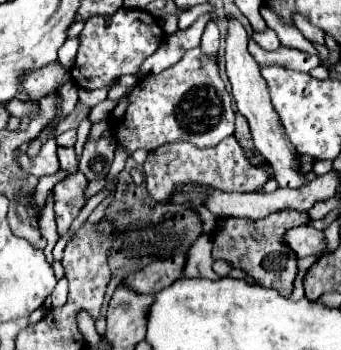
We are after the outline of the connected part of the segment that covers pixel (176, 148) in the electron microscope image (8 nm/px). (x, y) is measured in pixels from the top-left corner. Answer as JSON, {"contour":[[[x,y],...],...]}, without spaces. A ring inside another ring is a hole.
{"contour":[[[233,135],[225,137],[213,149],[197,149],[193,143],[187,143],[187,141],[165,143],[159,149],[149,151],[143,163],[143,169],[147,177],[149,197],[159,203],[169,203],[171,195],[177,193],[177,185],[207,185],[227,193],[233,193],[233,191],[249,193],[249,191],[257,191],[267,181],[265,171],[259,167],[253,167],[247,161],[243,149],[239,147]]]}

